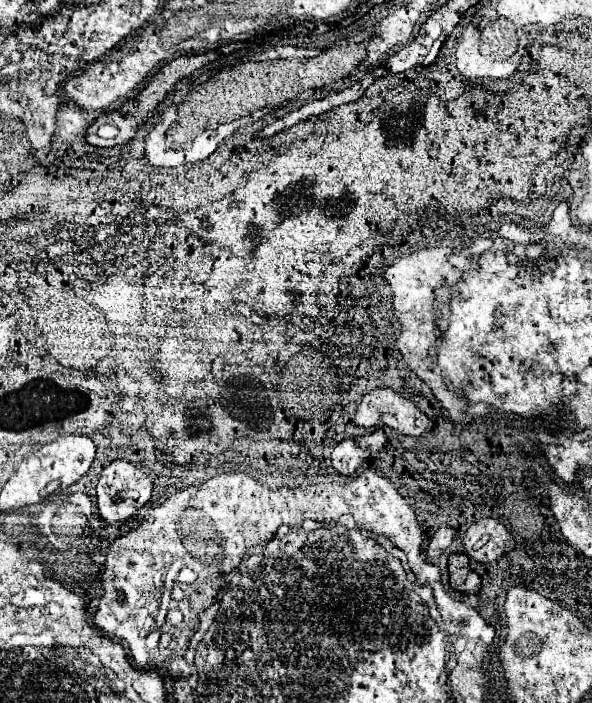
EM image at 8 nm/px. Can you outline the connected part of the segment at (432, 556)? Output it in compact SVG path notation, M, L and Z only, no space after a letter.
M441 526L441 528L433 534L433 538L431 538L429 546L427 546L427 558L429 558L429 560L437 560L437 558L451 546L453 538L455 538L455 530L449 528L449 526Z

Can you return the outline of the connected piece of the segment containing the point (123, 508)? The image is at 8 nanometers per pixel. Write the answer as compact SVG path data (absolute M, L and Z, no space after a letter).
M113 460L99 474L97 506L105 522L121 522L145 506L153 492L153 480L127 460Z

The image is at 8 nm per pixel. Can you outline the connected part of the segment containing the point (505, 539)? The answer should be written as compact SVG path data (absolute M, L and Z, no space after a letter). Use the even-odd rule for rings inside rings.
M483 518L467 528L467 532L463 536L463 546L465 546L469 558L475 558L481 564L491 564L491 562L499 560L503 554L507 554L509 550L513 550L515 540L501 522L497 522L493 518ZM481 536L489 536L489 542L483 548L475 550L473 546L477 540L481 540Z

